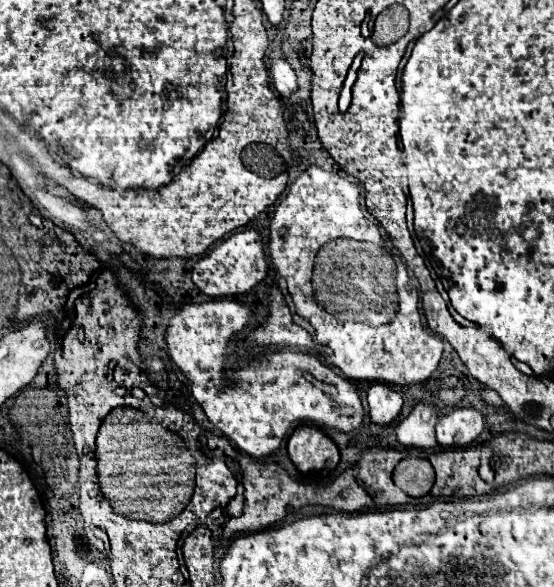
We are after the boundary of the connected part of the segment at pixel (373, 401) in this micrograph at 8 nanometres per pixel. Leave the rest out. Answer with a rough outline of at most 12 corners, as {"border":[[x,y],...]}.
{"border":[[386,384],[368,390],[370,420],[386,426],[400,414],[402,396]]}

